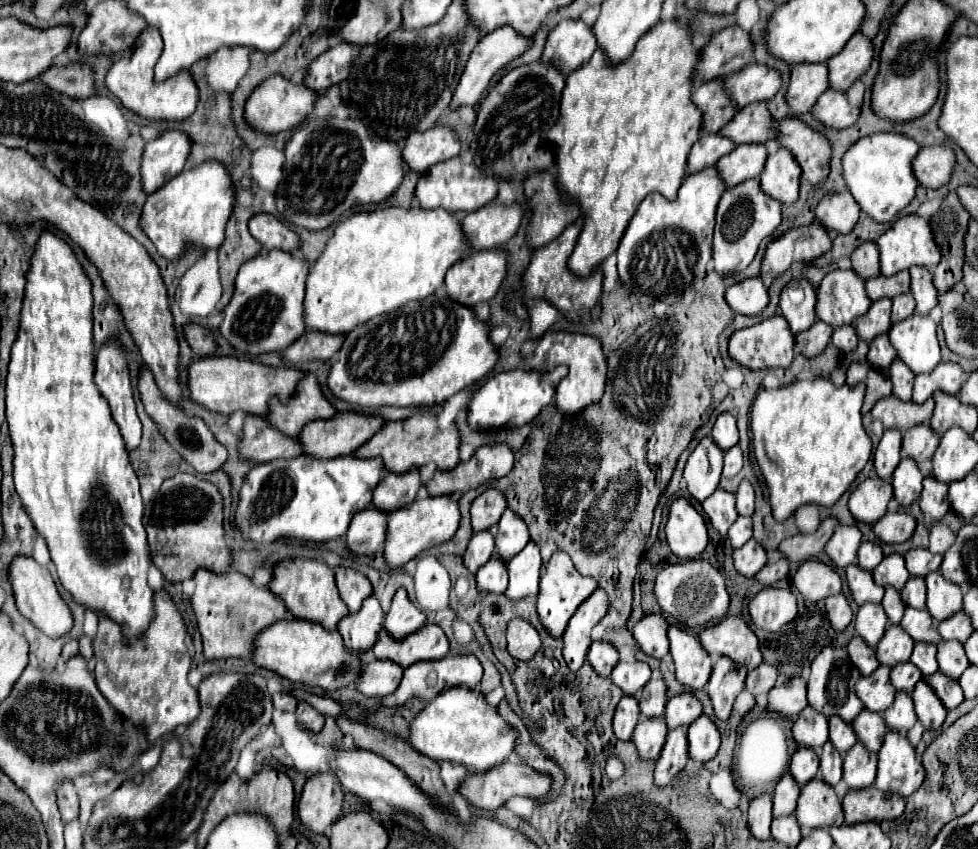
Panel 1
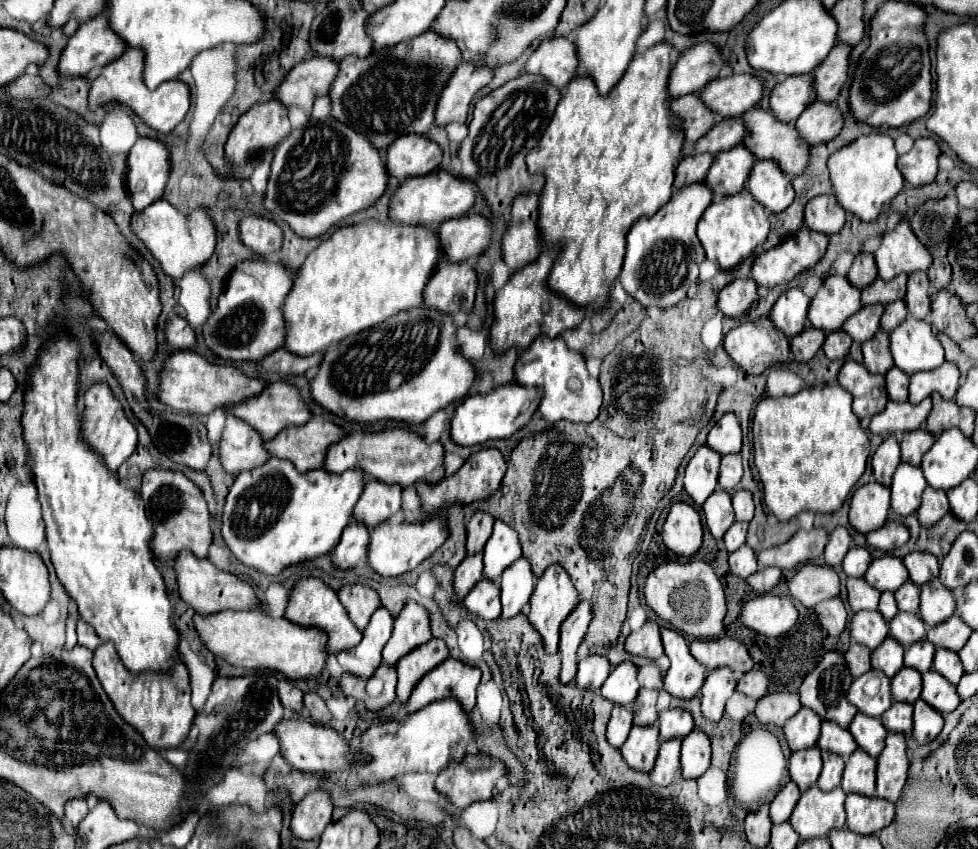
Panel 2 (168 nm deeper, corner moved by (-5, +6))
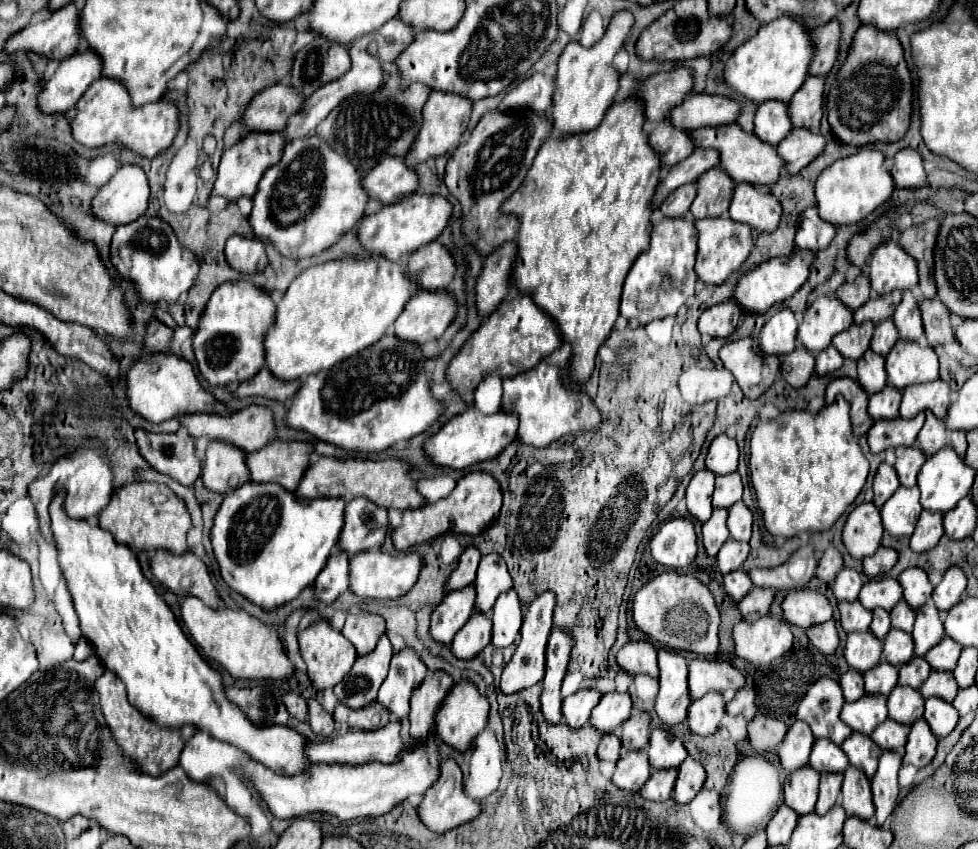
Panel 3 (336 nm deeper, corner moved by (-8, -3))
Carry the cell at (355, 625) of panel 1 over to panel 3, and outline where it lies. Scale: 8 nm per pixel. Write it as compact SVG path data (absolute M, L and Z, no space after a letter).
M381 637L375 651L365 657L357 657L349 675L335 687L337 699L351 709L363 709L371 705L377 699L377 691L387 677L391 657L393 647L389 645L387 637Z

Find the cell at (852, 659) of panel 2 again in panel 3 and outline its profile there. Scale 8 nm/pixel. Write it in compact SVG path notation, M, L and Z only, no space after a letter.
M849 669L845 675L841 675L839 687L841 687L843 697L845 697L847 703L853 703L853 701L857 701L857 699L861 699L865 695L863 675L861 673L853 673L853 669Z

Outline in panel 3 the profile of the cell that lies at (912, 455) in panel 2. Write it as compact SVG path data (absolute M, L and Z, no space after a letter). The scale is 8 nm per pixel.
M917 447L895 449L895 455L897 455L895 471L897 471L897 477L899 477L901 485L903 487L917 485L917 473L919 473L921 465L925 463L925 455Z

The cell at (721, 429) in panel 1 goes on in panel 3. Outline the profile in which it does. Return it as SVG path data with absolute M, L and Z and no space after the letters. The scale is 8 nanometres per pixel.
M719 435L713 439L709 447L705 467L715 475L729 475L737 469L737 459L739 459L737 441L733 441L727 435Z

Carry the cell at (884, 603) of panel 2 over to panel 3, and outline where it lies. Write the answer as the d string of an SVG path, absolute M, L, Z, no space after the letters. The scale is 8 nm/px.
M875 609L873 611L873 621L871 621L871 633L879 639L879 641L883 641L885 639L885 635L889 633L889 629L891 629L891 621L889 621L889 613L885 613L885 609Z

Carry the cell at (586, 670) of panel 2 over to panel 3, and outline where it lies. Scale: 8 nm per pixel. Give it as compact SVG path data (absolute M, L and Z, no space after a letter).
M577 691L571 697L567 697L561 705L561 713L565 719L565 725L571 729L579 729L589 721L589 715L593 707L599 703L601 695L597 691Z

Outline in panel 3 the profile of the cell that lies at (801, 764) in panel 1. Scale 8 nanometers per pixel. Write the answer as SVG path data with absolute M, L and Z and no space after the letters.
M805 765L795 773L787 775L783 791L785 791L783 795L785 805L791 807L797 815L813 813L819 791L819 773L813 767Z

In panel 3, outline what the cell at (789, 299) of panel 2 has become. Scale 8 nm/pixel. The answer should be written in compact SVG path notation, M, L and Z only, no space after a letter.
M789 309L775 313L757 337L757 349L761 355L785 355L795 349L797 319Z

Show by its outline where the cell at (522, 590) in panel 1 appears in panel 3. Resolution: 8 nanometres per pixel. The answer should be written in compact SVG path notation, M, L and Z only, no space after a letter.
M511 589L509 593L503 593L497 599L497 603L493 605L491 643L497 649L513 645L517 641L521 621L523 621L523 611L521 611L521 605L519 605L519 597Z

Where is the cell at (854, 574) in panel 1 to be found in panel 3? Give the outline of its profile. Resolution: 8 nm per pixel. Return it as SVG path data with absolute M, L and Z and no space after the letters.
M853 601L849 605L841 603L839 605L839 613L841 613L841 627L845 629L845 633L861 633L869 629L869 621L873 619L873 613L867 611L865 607L861 607L859 601Z

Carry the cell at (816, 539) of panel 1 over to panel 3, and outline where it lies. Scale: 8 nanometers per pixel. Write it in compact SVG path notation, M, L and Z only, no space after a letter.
M803 545L793 557L775 567L775 569L751 569L749 579L755 587L769 587L769 589L801 589L805 587L815 575L817 559L813 555L811 545Z

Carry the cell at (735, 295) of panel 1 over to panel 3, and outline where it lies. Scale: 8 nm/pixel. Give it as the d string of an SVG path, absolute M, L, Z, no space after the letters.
M729 299L725 303L705 309L699 317L697 327L703 337L729 337L735 331L741 315L741 307L733 299Z

